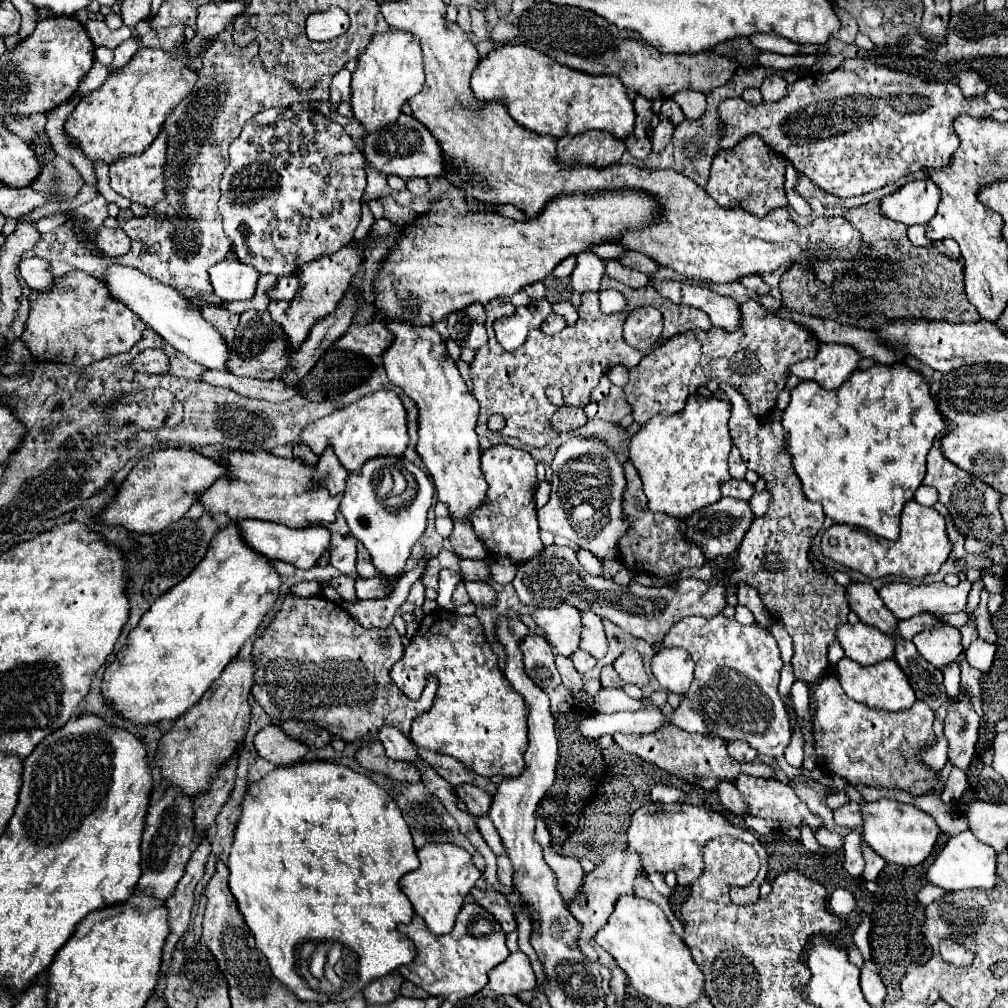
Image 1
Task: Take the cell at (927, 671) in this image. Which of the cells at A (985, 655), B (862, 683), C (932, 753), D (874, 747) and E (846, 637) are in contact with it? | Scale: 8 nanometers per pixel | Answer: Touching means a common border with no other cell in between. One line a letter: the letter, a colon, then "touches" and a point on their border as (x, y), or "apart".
A: apart
B: touches (906, 677)
C: apart
D: touches (927, 704)
E: touches (894, 647)

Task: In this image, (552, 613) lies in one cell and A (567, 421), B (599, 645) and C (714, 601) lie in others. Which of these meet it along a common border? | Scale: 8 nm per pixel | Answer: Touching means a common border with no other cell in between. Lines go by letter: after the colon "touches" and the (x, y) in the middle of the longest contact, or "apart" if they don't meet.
A: apart
B: touches (581, 629)
C: touches (558, 605)

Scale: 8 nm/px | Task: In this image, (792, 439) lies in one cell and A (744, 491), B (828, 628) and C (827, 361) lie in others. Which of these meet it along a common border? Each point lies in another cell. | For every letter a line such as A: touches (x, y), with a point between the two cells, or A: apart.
A: apart
B: touches (796, 474)
C: touches (826, 388)

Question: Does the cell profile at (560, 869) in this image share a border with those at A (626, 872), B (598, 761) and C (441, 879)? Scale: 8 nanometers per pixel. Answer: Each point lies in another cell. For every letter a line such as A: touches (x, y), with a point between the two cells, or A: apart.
A: touches (579, 889)
B: touches (562, 854)
C: apart

